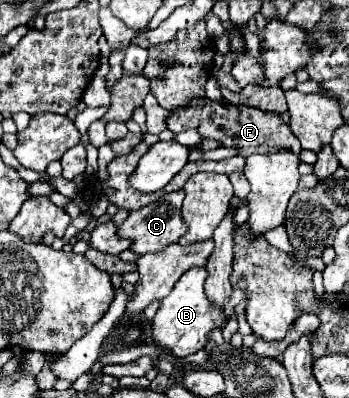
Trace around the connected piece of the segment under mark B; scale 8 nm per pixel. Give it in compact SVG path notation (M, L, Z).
M190 269L180 277L180 281L174 285L172 293L160 301L160 307L152 319L152 337L158 345L172 351L176 357L188 357L190 353L196 353L204 347L206 335L210 329L224 327L226 315L222 307L212 305L206 299L204 293L204 281L206 271L204 269Z

